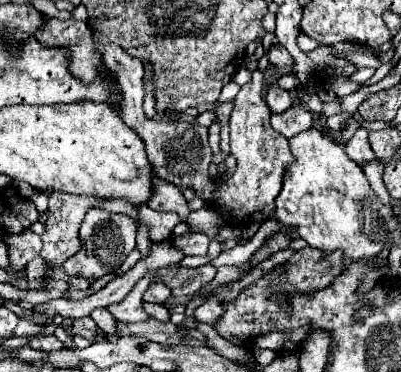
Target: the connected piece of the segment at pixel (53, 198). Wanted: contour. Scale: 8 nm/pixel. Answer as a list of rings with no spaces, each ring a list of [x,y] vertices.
[[[53,192],[49,196],[49,220],[45,222],[45,234],[43,238],[43,250],[41,250],[41,258],[49,264],[49,266],[61,266],[67,258],[71,258],[73,254],[79,252],[81,248],[81,240],[79,240],[79,226],[87,214],[87,210],[91,208],[103,208],[115,214],[127,214],[129,218],[137,220],[139,216],[139,206],[131,204],[127,200],[103,200],[99,196],[77,196],[77,194],[67,194],[67,192]]]

